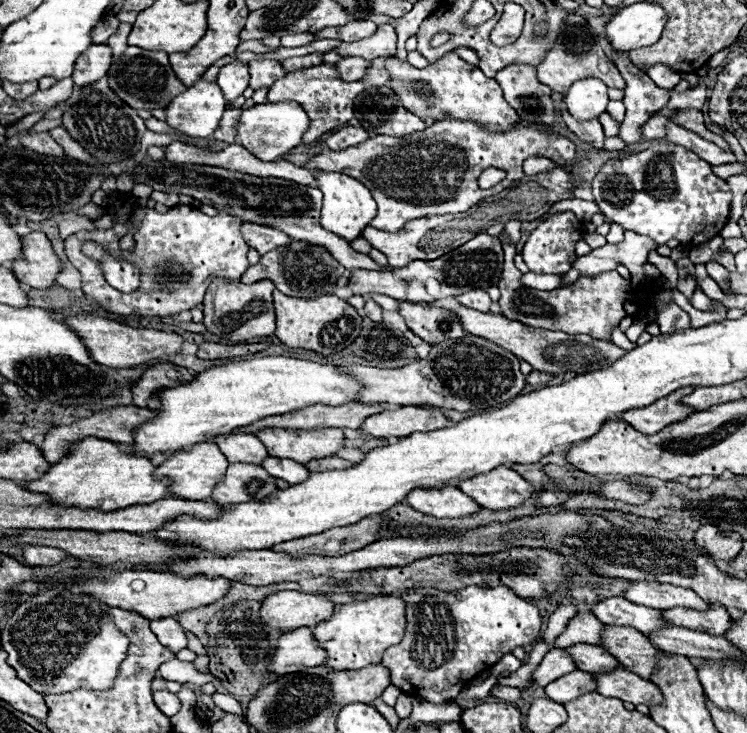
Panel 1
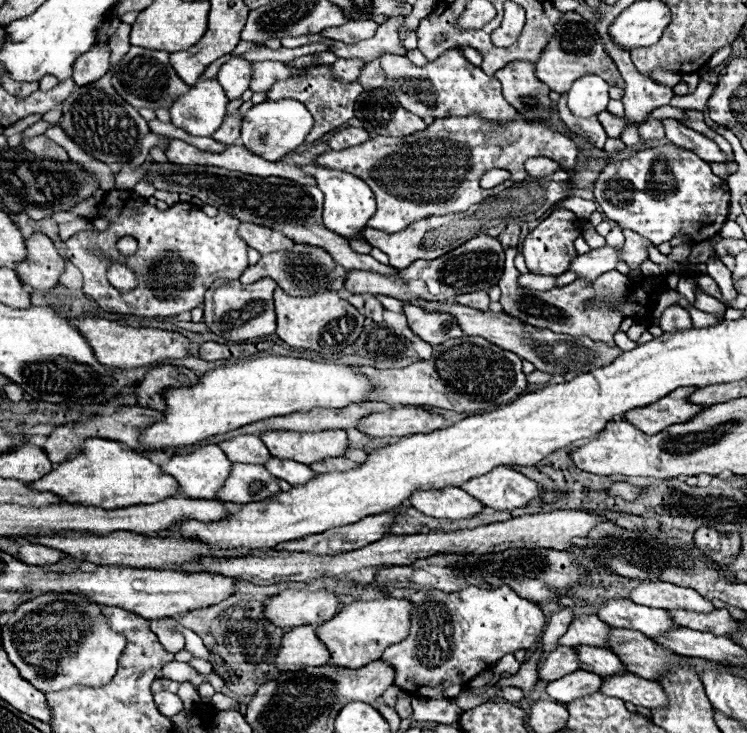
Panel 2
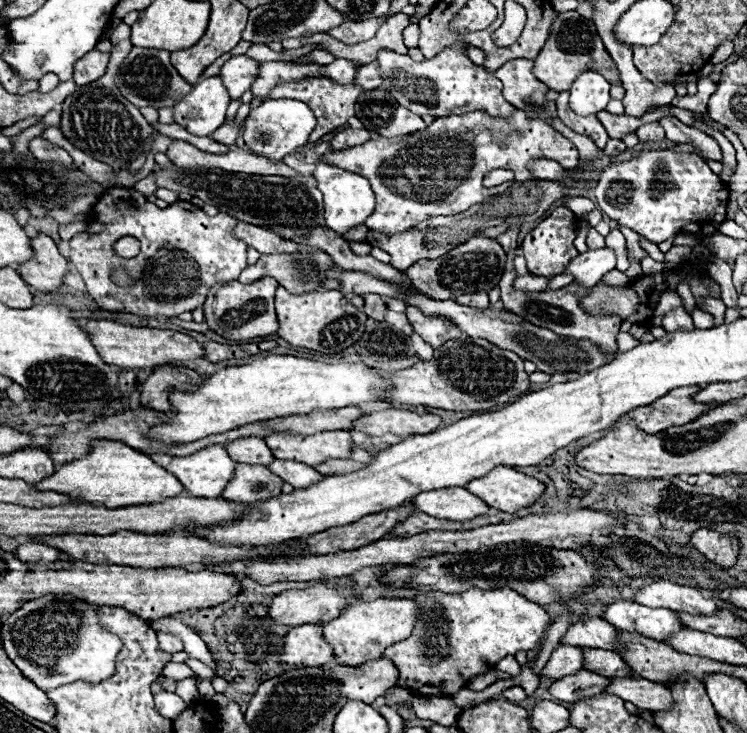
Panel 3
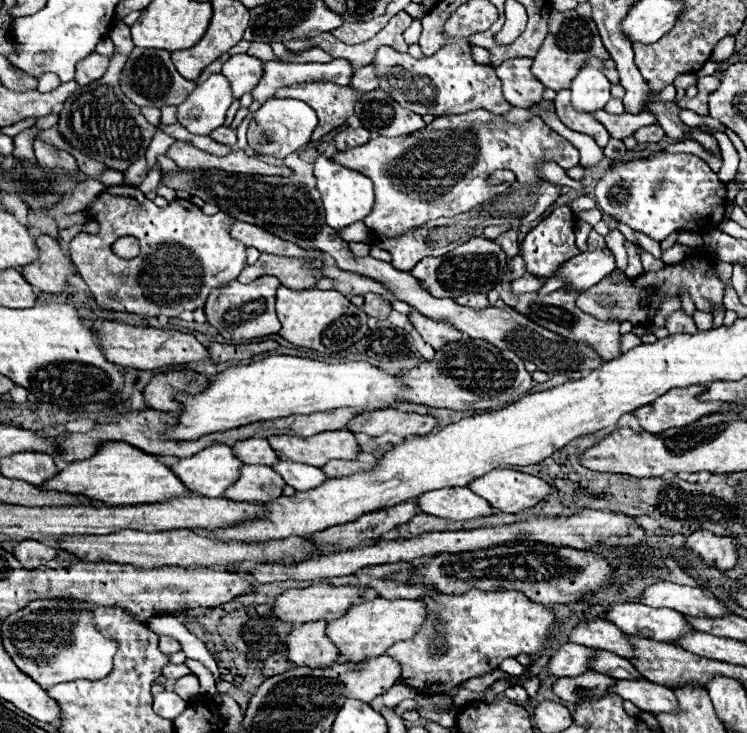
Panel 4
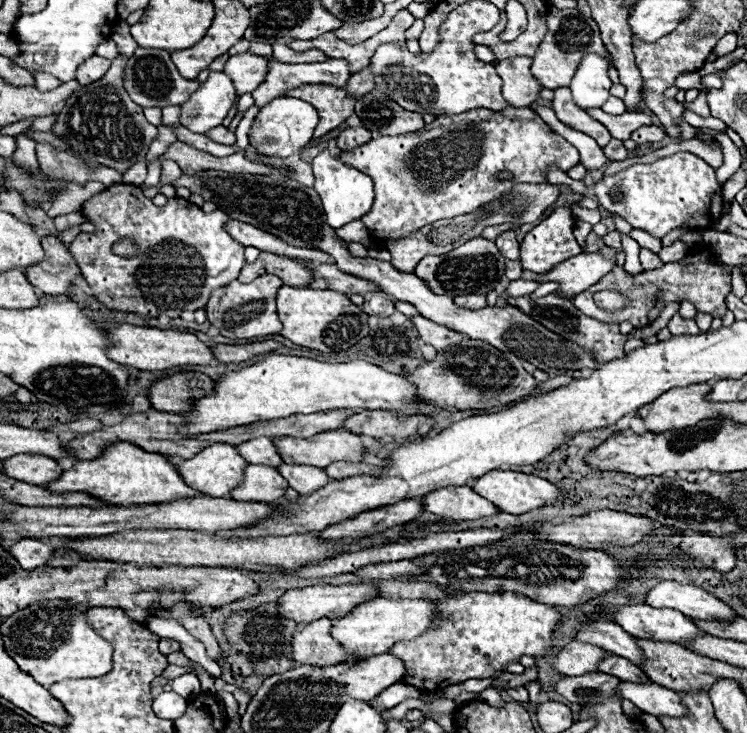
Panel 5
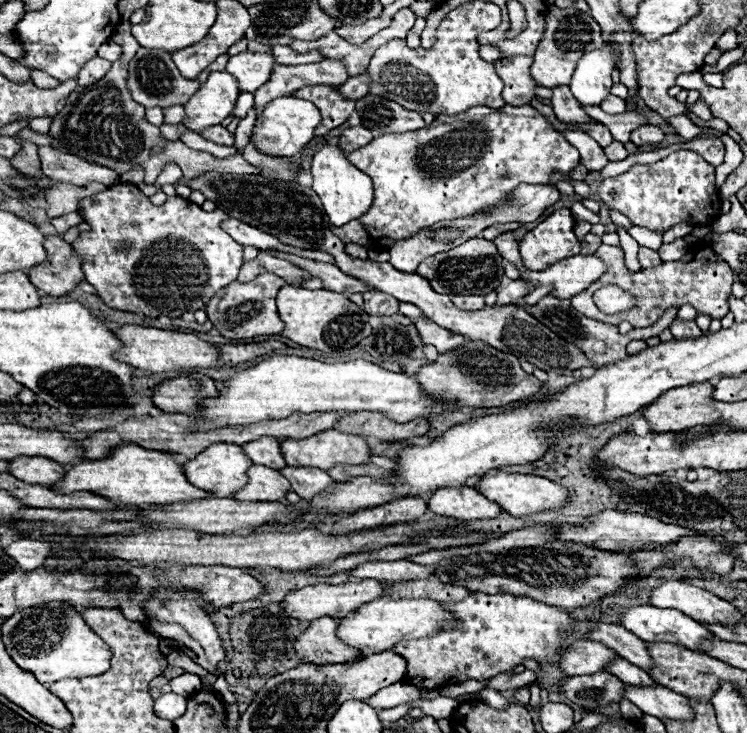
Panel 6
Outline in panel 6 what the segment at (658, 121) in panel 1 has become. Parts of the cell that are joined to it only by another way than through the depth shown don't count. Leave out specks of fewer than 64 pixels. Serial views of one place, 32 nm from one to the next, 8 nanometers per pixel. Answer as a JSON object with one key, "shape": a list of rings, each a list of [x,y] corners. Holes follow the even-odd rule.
{"shape":[[[640,126],[630,134],[630,140],[636,146],[644,146],[644,144],[658,144],[664,140],[664,132],[656,126]]]}

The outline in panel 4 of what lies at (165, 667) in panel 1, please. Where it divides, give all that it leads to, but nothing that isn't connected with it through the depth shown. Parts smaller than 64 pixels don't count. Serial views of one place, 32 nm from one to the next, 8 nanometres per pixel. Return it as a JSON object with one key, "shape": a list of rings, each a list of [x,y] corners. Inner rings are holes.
{"shape":[[[168,664],[164,668],[164,672],[162,672],[162,676],[170,678],[170,680],[178,680],[178,678],[182,678],[186,674],[190,674],[190,668],[184,666],[184,664]]]}

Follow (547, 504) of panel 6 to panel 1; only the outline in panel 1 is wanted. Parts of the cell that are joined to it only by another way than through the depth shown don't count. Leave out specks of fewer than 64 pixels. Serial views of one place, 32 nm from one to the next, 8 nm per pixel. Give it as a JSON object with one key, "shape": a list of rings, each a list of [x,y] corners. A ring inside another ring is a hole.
{"shape":[[[498,466],[486,474],[468,478],[460,482],[458,488],[464,490],[482,508],[490,510],[508,510],[522,506],[536,494],[536,488],[528,480],[506,466]]]}

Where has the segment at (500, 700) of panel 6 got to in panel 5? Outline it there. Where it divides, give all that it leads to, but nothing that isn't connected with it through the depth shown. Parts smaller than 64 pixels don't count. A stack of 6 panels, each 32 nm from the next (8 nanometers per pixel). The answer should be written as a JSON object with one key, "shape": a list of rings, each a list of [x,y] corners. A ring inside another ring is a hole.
{"shape":[[[492,687],[484,690],[480,694],[480,699],[483,702],[496,707],[500,707],[504,703],[504,700],[501,698],[499,692]]]}

